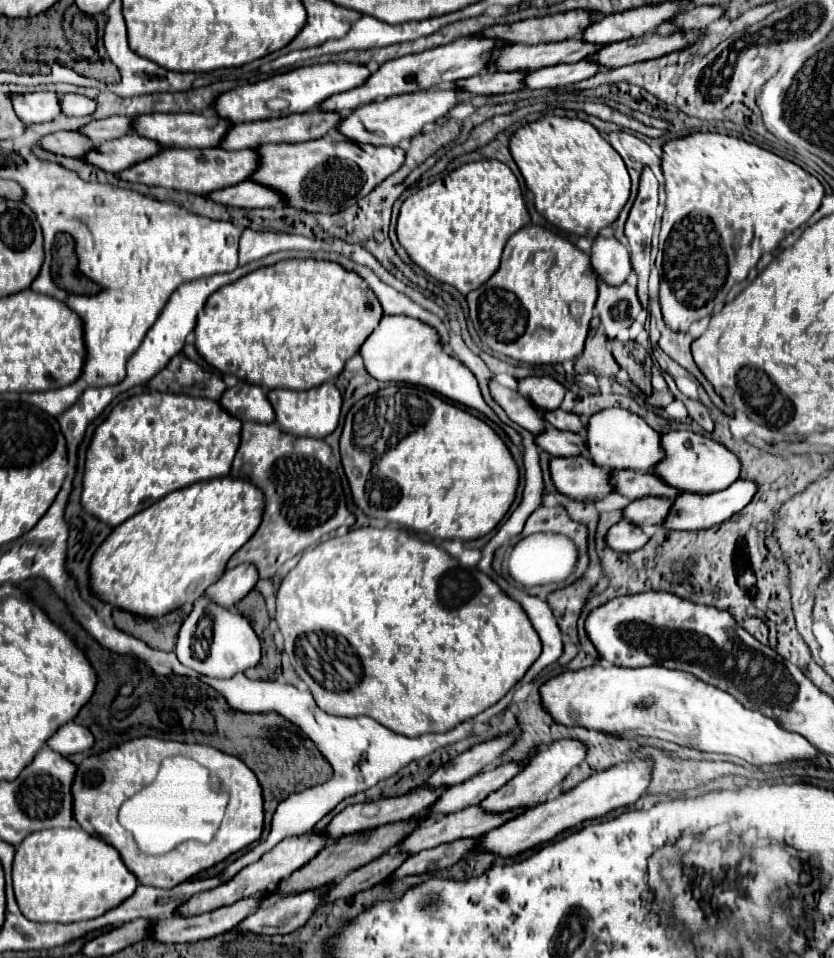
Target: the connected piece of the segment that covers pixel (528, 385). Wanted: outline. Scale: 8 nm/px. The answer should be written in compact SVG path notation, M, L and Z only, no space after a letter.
M549 376L519 380L519 392L525 398L529 398L537 408L541 408L543 412L551 412L551 410L559 408L563 402L563 396L565 396L565 388Z

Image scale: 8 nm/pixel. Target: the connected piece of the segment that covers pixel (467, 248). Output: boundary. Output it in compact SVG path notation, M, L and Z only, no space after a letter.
M479 160L453 170L445 178L439 178L433 184L421 188L417 194L409 196L399 212L397 238L411 256L411 260L427 274L455 286L461 294L469 294L497 272L505 242L511 234L515 234L529 222L531 218L523 202L519 182L511 168L499 160Z

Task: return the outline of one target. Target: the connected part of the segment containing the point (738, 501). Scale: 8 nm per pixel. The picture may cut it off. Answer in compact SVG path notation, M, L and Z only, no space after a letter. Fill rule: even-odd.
M737 480L737 482L733 482L733 486L729 486L727 490L721 490L721 492L711 492L711 494L685 492L679 498L675 498L671 514L665 520L665 528L669 528L669 530L703 530L703 528L721 524L721 522L729 520L733 514L737 514L739 510L743 510L755 496L755 490L759 490L759 486L755 486L755 482Z

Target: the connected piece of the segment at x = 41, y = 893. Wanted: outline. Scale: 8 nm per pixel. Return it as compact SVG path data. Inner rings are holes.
M67 828L67 830L39 830L39 834L29 834L17 848L13 860L13 890L17 904L25 918L33 922L81 922L97 918L119 902L125 902L137 886L135 874L127 870L121 862L121 854L109 846L107 842L93 838L81 828Z

